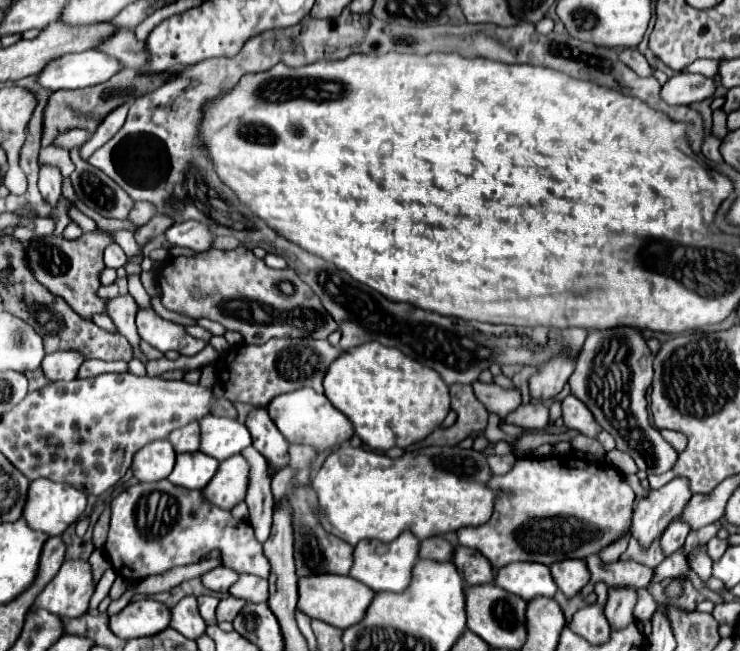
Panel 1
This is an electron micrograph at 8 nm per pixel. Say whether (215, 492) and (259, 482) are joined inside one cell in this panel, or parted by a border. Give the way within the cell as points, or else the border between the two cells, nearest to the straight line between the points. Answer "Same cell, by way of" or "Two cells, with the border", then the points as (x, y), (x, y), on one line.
Two cells, with the border (241, 454), (242, 457), (246, 458), (246, 461), (249, 465), (249, 487), (247, 488), (244, 500)

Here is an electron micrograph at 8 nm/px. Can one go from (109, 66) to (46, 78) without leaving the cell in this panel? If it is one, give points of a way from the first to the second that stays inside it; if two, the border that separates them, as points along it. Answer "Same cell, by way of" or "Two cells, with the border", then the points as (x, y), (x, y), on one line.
Same cell, by way of (76, 68)

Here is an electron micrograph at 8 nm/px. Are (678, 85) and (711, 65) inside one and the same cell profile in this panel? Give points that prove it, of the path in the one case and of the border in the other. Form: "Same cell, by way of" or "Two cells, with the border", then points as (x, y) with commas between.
Two cells, with the border (684, 71), (712, 78)

